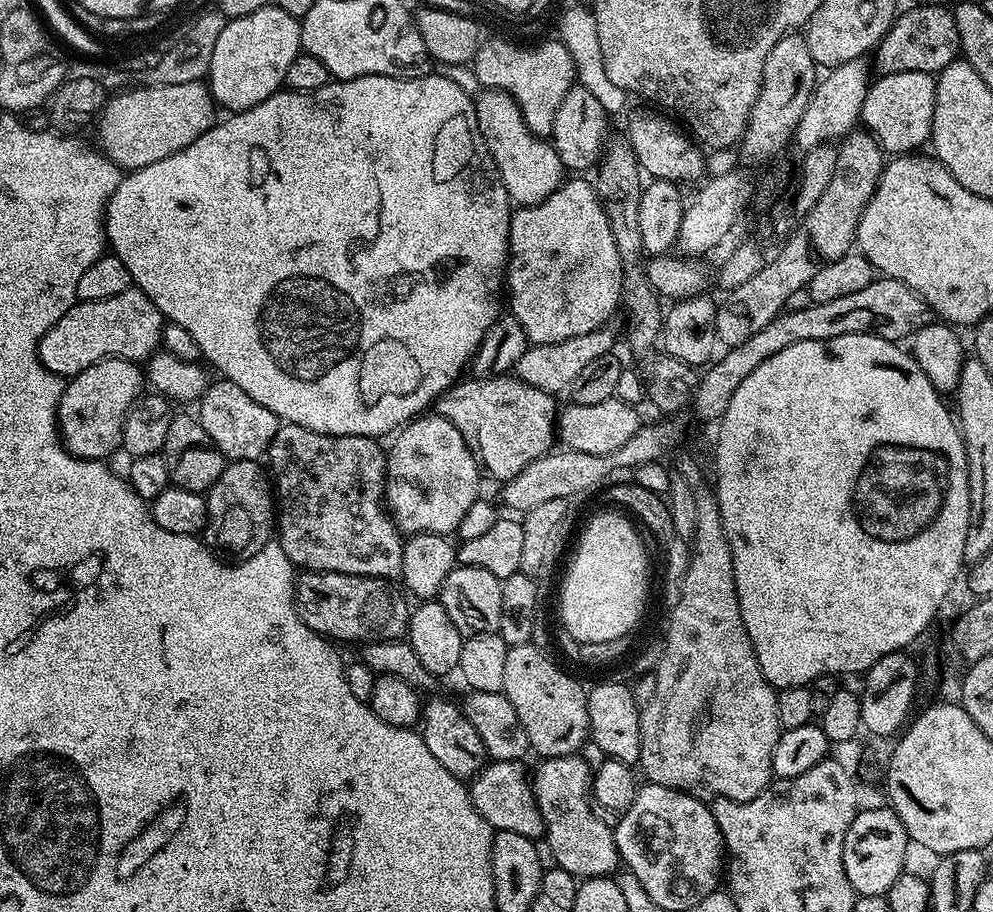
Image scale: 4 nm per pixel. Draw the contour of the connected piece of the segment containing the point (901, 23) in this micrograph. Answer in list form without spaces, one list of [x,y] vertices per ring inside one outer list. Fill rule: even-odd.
[[[920,4],[909,12],[901,11],[890,30],[874,49],[870,64],[876,76],[903,72],[939,74],[958,58],[960,39],[956,33],[956,17],[940,4]],[[876,56],[876,57],[875,57]]]

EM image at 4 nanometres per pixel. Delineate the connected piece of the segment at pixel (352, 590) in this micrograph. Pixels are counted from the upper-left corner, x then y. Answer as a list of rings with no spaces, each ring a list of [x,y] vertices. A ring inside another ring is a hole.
[[[304,570],[296,582],[296,612],[310,630],[336,642],[354,640],[363,646],[403,640],[408,635],[410,604],[404,601],[405,593],[397,588],[387,580],[369,576]]]

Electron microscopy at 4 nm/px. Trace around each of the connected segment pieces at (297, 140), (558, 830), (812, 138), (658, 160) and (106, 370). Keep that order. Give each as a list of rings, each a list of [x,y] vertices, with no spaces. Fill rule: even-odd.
[[[439,74],[363,76],[353,80],[333,79],[326,86],[313,92],[281,90],[270,98],[266,98],[266,102],[262,102],[250,110],[231,113],[227,118],[229,120],[221,119],[213,124],[210,130],[206,130],[206,134],[202,134],[202,138],[190,142],[190,146],[186,146],[186,150],[182,150],[178,154],[170,154],[170,158],[162,158],[162,162],[154,162],[150,166],[142,166],[129,171],[121,179],[118,190],[114,190],[114,194],[108,199],[108,206],[104,210],[104,234],[111,255],[117,256],[126,266],[133,285],[144,292],[146,298],[150,298],[150,302],[154,302],[154,306],[158,306],[165,321],[184,327],[198,341],[201,357],[209,365],[212,363],[220,371],[217,373],[223,379],[234,382],[234,386],[242,386],[242,390],[246,390],[246,394],[250,394],[250,398],[254,398],[254,402],[266,406],[266,410],[279,416],[283,423],[306,426],[306,430],[314,430],[318,434],[330,434],[331,436],[384,438],[387,432],[389,434],[395,433],[405,424],[431,409],[434,401],[465,375],[486,330],[490,330],[490,326],[502,312],[502,289],[506,284],[508,270],[508,235],[510,234],[514,205],[508,199],[508,191],[502,182],[500,171],[496,169],[494,158],[486,146],[482,130],[478,130],[478,118],[473,97],[468,96],[466,90],[462,90],[462,86],[450,82],[450,78]]]
[[[579,754],[550,756],[539,763],[530,779],[544,823],[543,839],[548,840],[548,848],[556,859],[553,860],[555,867],[577,878],[615,873],[615,868],[619,869],[622,864],[620,852],[616,849],[616,837],[613,829],[609,825],[607,828],[596,817],[597,809],[590,803],[592,767]]]
[[[867,59],[851,60],[831,69],[828,77],[821,79],[812,91],[806,110],[802,110],[802,118],[794,133],[794,144],[800,147],[801,153],[816,148],[819,144],[839,142],[860,124],[862,102],[866,102],[870,83],[870,64]]]
[[[656,110],[648,111],[652,112],[636,112],[628,120],[626,141],[629,147],[632,148],[634,155],[636,155],[640,168],[649,177],[657,180],[670,180],[673,182],[685,182],[684,180],[703,181],[706,176],[703,156],[705,153],[697,147],[693,137],[675,119],[669,118]]]
[[[110,356],[94,366],[82,370],[65,383],[64,393],[56,411],[56,423],[64,447],[73,456],[84,460],[104,460],[115,448],[121,447],[120,439],[126,414],[140,399],[146,388],[146,376],[139,363]]]

